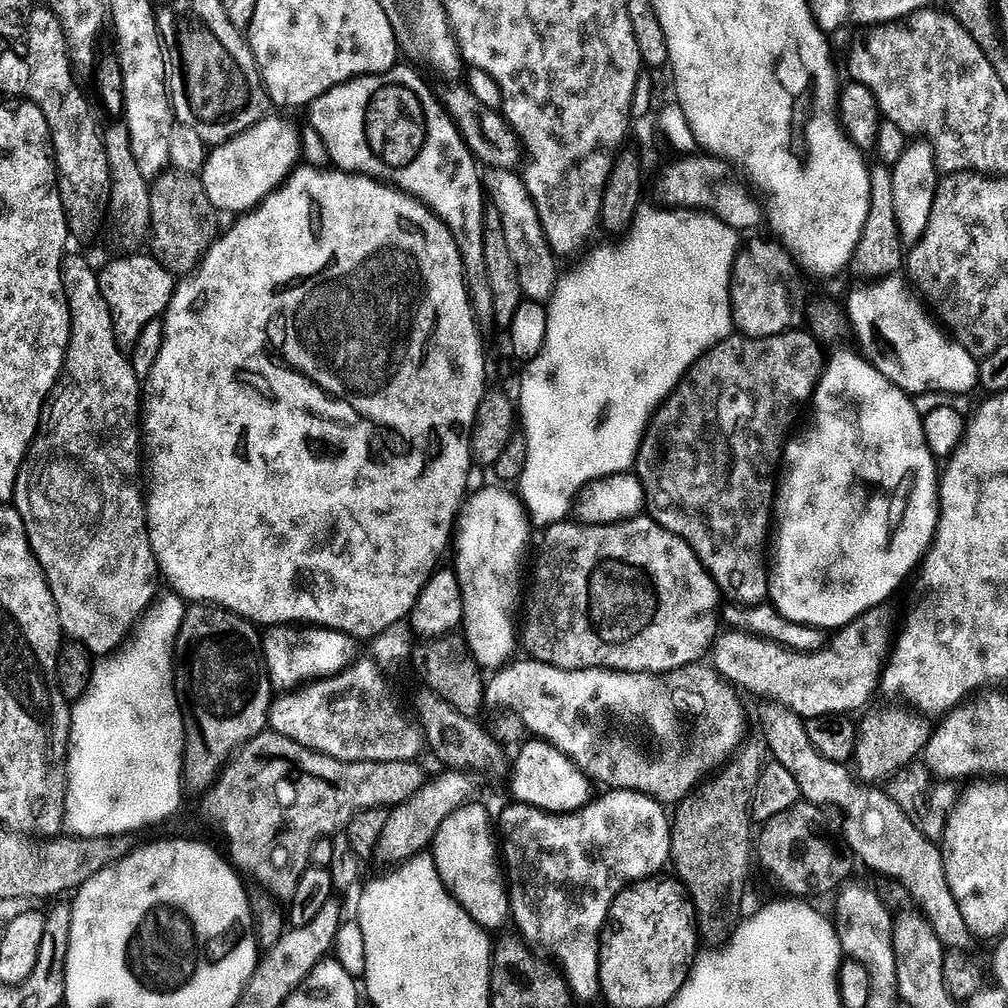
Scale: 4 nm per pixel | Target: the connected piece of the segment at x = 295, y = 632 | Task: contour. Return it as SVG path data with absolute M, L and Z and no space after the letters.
M272 626L262 636L262 659L268 670L268 679L277 689L296 690L352 667L357 659L356 647L358 644L353 637L332 628Z

